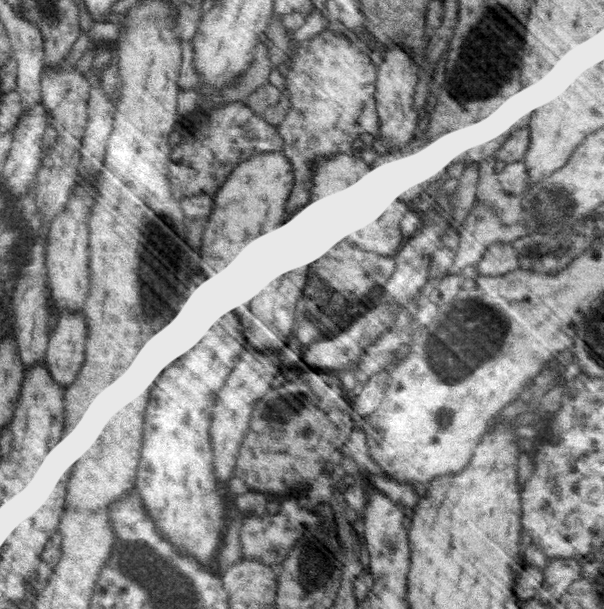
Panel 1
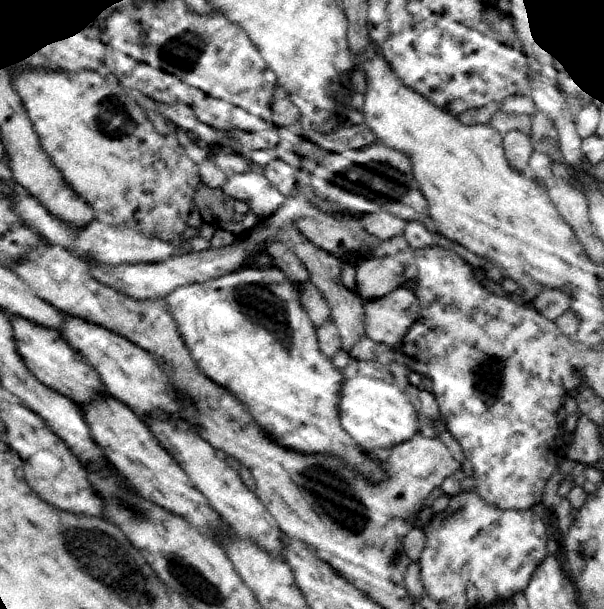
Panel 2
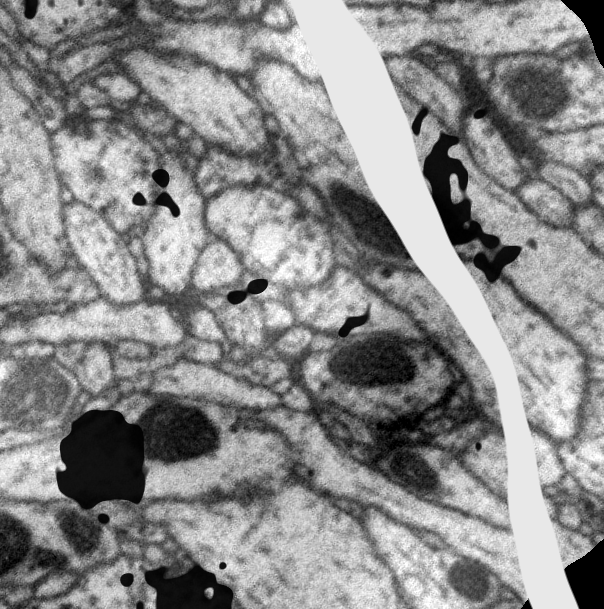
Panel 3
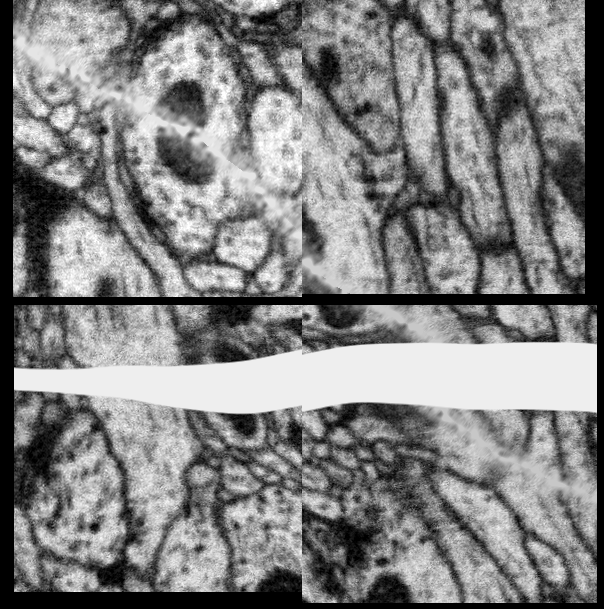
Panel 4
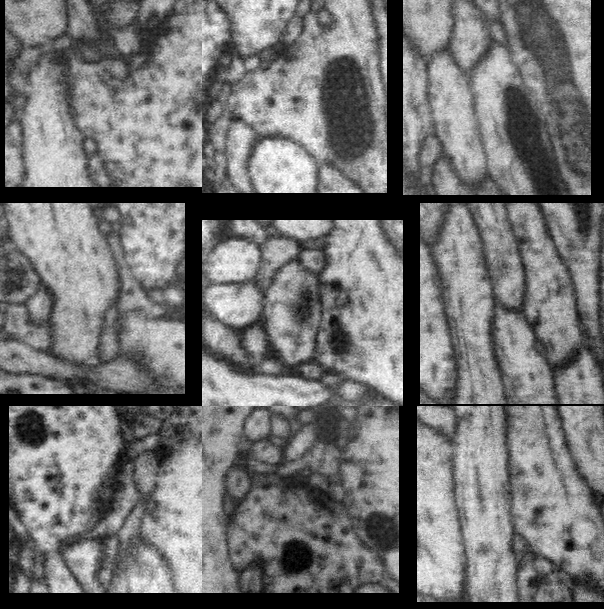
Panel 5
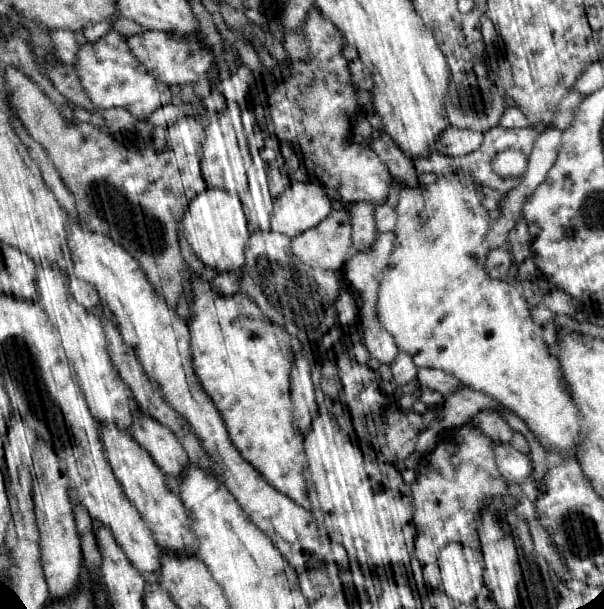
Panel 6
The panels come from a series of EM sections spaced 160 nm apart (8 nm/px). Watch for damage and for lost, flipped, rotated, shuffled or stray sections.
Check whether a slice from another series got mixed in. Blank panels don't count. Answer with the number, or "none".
none

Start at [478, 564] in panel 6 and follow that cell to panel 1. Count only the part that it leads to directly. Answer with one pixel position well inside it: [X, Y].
[250, 585]

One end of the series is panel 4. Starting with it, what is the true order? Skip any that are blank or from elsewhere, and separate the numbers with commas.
4, 2, 5, 6, 1, 3

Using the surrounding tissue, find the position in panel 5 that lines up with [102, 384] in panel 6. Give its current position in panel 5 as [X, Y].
[517, 221]

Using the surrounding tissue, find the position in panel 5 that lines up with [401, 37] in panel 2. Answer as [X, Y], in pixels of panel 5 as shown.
[100, 480]

